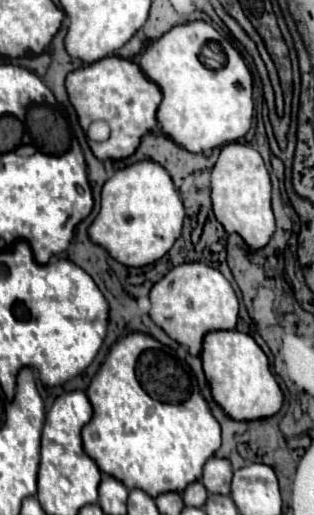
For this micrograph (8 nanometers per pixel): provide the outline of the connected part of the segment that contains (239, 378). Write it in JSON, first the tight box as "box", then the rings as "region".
{"box":[200,329,282,421],"region":[[[236,329],[232,331],[210,331],[204,335],[202,341],[202,353],[200,353],[206,381],[210,383],[210,391],[214,401],[236,421],[252,421],[252,419],[264,419],[272,417],[282,407],[282,391],[270,371],[270,363],[266,353],[260,349],[260,345],[246,333],[240,333]]]}

